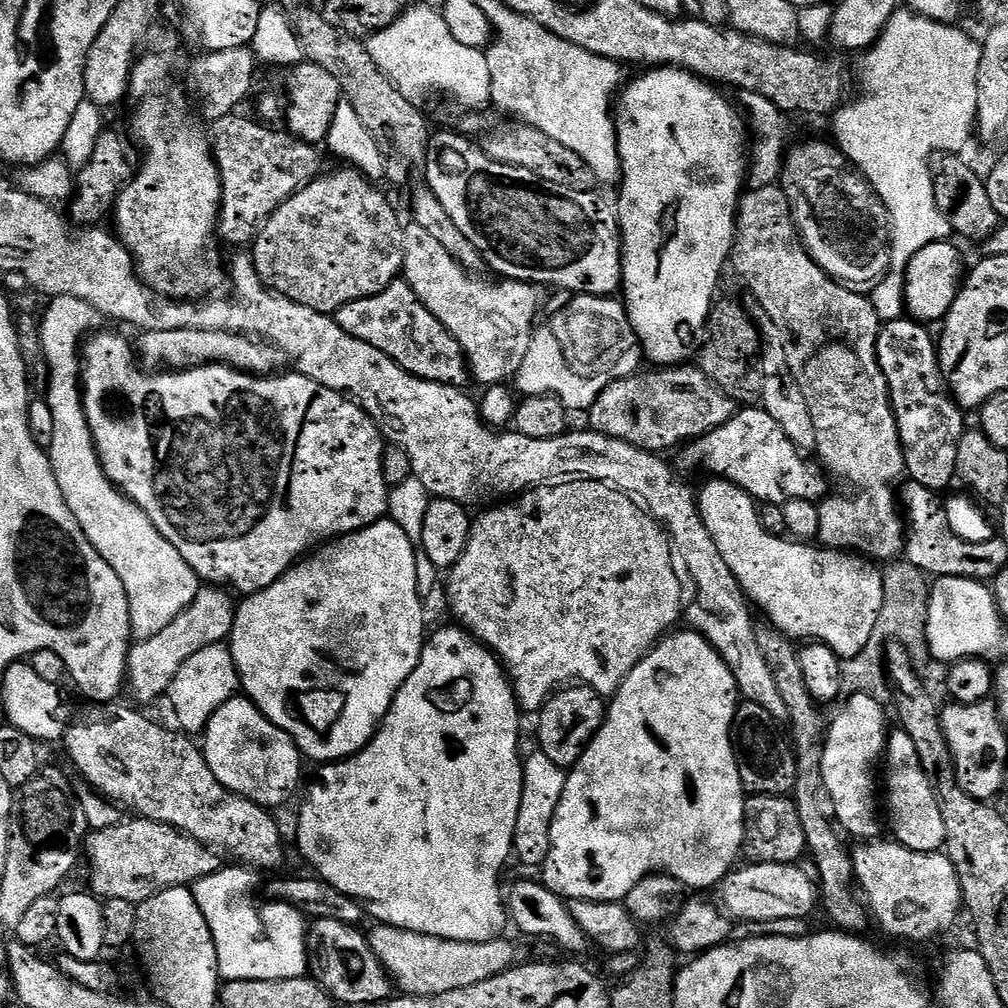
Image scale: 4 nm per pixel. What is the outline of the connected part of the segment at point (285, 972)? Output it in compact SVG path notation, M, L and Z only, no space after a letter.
M244 866L235 867L221 867L220 871L202 878L194 885L196 901L210 926L210 934L214 938L221 981L285 980L286 978L298 978L299 976L309 975L309 929L306 927L304 912L299 907L281 903L279 900L267 898L255 900L254 897L248 896L248 891L256 884L257 873Z

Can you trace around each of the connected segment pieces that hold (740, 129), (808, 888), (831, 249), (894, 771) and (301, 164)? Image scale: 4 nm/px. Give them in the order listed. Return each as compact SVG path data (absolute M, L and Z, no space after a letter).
M656 66L645 76L640 76L632 85L619 93L618 103L614 108L616 121L616 141L620 150L620 166L622 183L619 185L620 208L618 204L618 223L622 241L624 258L624 282L622 300L628 309L628 317L636 330L636 340L648 360L652 359L656 366L680 366L697 355L702 344L702 337L708 327L708 318L712 314L712 306L717 299L716 287L720 284L720 275L724 272L724 263L729 263L734 252L736 238L736 213L740 210L740 197L746 188L746 177L750 171L750 129L742 115L741 109L723 96L717 85L701 80L683 68Z
M749 863L748 868L737 867L728 873L718 885L720 900L718 904L721 909L733 921L743 922L769 922L779 919L802 919L811 917L811 912L818 908L818 884L811 875L800 869L796 864L753 864Z
M812 140L797 148L795 145L784 159L784 171L780 173L778 184L792 207L792 220L801 242L826 275L848 286L872 286L888 275L892 266L892 246L886 206L860 169L848 161L835 143Z
M892 730L888 733L886 751L882 757L882 804L888 807L886 824L892 827L891 839L897 844L906 846L915 852L939 852L946 842L946 826L942 823L942 810L938 810L938 798L934 794L934 786L930 786L930 778L926 778L926 770L922 770L922 761L918 759L918 750L914 746L910 734L903 730Z
M233 114L215 121L214 155L220 165L224 198L220 206L219 235L232 244L251 245L274 210L316 179L316 151L313 145L296 138L272 140L272 132L259 119Z

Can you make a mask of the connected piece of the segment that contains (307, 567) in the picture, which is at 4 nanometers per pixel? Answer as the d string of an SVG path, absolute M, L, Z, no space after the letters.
M389 518L379 520L377 524L371 524L369 528L353 532L350 536L325 543L320 551L312 554L317 554L317 556L309 555L293 564L287 572L282 574L282 578L278 578L278 582L266 586L261 592L245 595L239 601L230 637L230 649L233 662L236 663L237 674L240 676L243 695L252 700L274 726L285 731L309 761L312 759L320 760L319 762L335 762L347 760L348 757L356 755L367 746L368 741L375 736L380 721L390 710L398 690L418 666L420 655L426 643L426 631L424 632L425 601L418 590L417 545L412 543L412 539L407 536L401 526Z

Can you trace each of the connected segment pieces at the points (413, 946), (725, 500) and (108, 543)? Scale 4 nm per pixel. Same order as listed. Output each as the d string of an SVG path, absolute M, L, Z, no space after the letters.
M377 923L375 927L373 932L367 933L370 946L387 969L393 985L405 996L437 996L450 994L450 990L466 990L466 986L478 986L478 982L500 976L518 964L516 948L508 938L490 942L454 942L389 924Z
M712 478L707 482L709 484L698 492L706 530L710 530L714 546L718 546L722 558L726 558L726 566L730 566L744 595L759 611L761 608L768 615L767 623L793 642L819 642L830 646L830 650L837 652L841 658L858 656L865 651L872 635L877 635L880 612L884 609L883 571L859 554L838 552L835 548L813 546L808 542L770 534L760 521L757 501L746 490L729 480Z
M53 296L47 303L48 309L40 320L40 337L48 363L46 399L54 413L54 442L46 451L54 478L58 478L62 498L66 498L66 506L70 506L74 518L78 518L78 526L82 526L86 538L90 538L94 550L98 550L98 554L110 562L114 574L122 578L130 606L133 637L145 640L166 630L166 626L170 626L174 618L194 602L198 577L186 558L182 558L182 554L158 534L154 522L150 522L142 509L113 484L100 464L88 415L84 413L82 395L84 332L95 333L101 327L100 313L90 306L90 302L82 302L82 298L73 296Z

